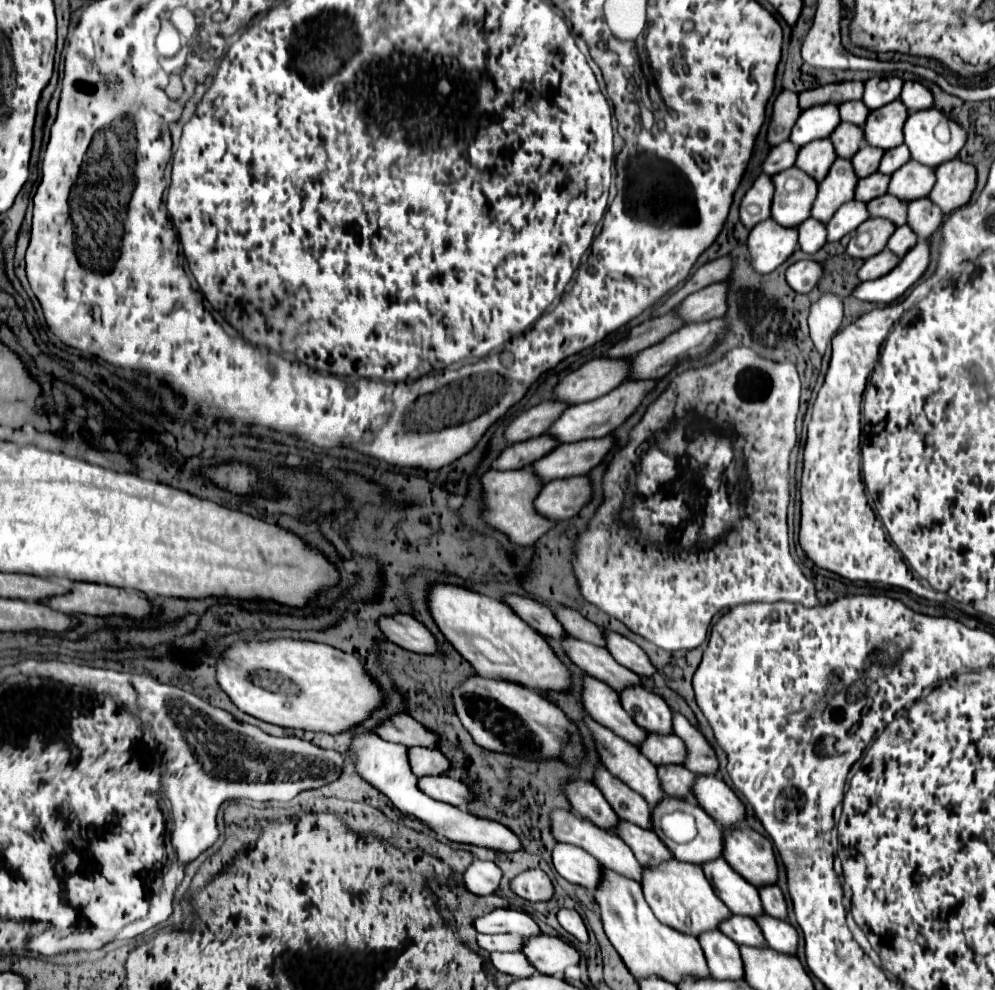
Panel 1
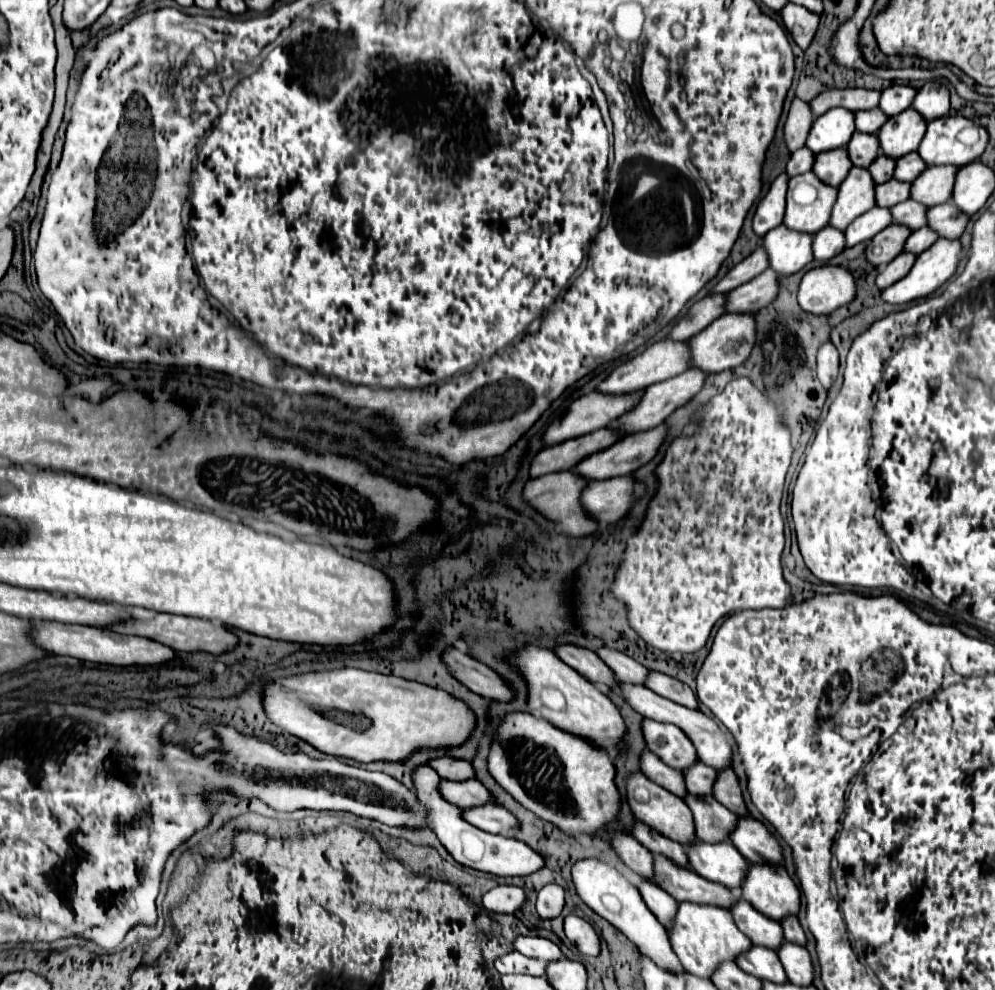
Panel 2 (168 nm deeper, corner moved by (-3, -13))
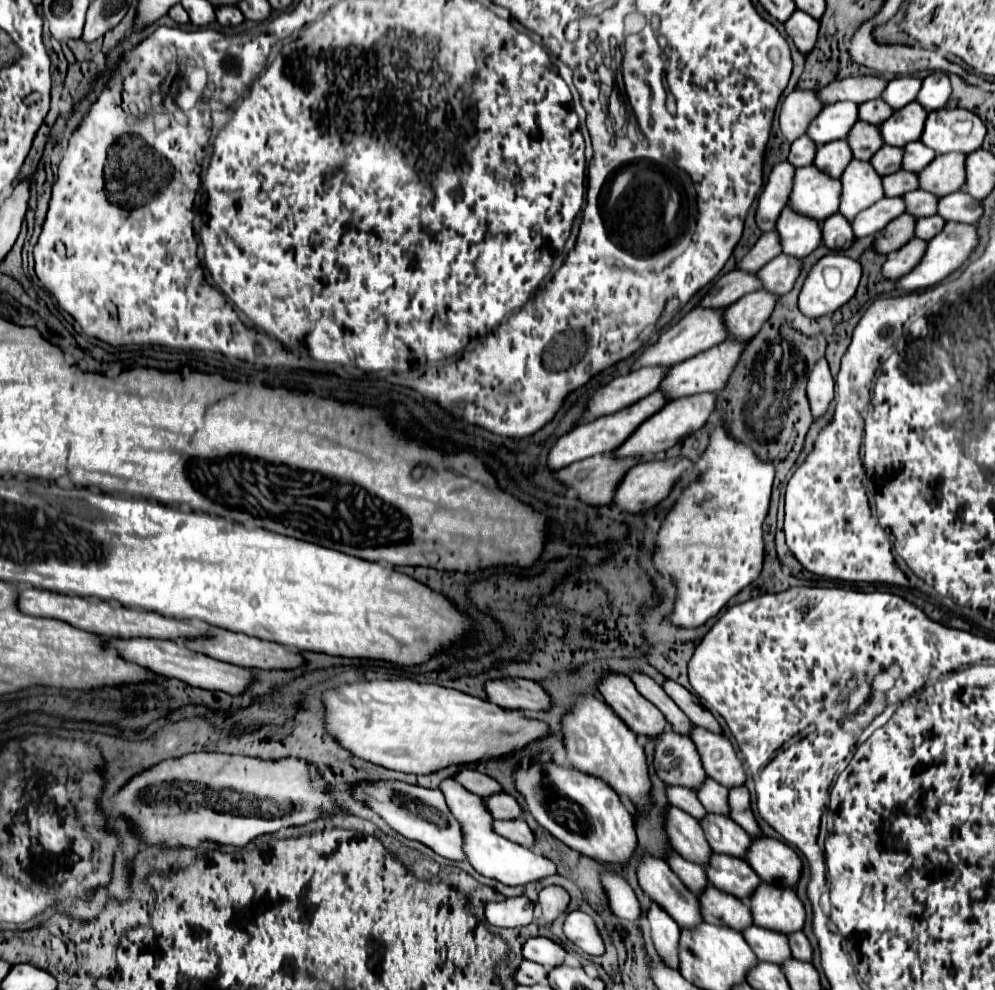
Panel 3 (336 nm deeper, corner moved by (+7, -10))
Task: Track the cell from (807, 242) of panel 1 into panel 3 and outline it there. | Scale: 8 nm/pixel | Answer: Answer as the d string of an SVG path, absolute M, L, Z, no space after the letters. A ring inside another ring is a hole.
M833 214L829 216L823 224L821 224L821 234L823 234L823 244L829 250L845 250L851 246L853 242L853 232L851 232L851 224L841 216L841 214Z

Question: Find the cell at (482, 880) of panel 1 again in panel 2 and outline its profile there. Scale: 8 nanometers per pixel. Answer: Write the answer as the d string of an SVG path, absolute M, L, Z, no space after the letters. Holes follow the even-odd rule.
M499 885L493 887L491 891L485 893L483 897L483 907L491 913L505 913L505 915L515 915L525 903L525 891L521 887L507 887Z

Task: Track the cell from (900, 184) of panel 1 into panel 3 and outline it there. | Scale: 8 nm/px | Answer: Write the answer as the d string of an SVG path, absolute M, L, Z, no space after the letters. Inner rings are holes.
M943 154L925 166L919 176L919 188L943 198L957 192L965 182L965 154Z

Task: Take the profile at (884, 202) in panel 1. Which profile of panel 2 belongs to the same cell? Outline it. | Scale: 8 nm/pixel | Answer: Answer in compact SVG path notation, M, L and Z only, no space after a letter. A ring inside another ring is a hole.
M907 199L907 201L891 207L891 215L893 215L895 223L907 225L913 231L927 225L927 207L913 201L913 199Z

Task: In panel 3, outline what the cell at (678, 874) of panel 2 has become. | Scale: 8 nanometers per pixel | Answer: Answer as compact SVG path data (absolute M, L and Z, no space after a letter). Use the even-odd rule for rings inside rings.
M705 886L703 892L697 892L695 896L699 900L701 916L705 922L723 924L733 930L743 930L753 922L747 904L727 892L721 892L715 886Z

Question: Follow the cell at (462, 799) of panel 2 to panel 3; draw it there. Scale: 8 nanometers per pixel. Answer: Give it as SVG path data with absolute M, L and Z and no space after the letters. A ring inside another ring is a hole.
M497 792L491 794L489 798L483 798L485 806L489 810L489 814L499 820L499 818L521 818L521 806L517 804L517 800L505 792Z

